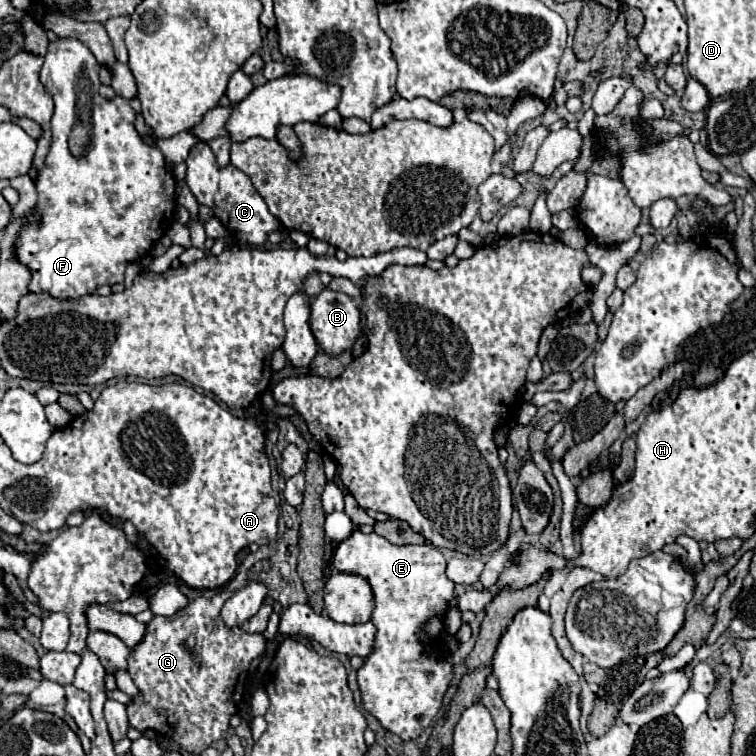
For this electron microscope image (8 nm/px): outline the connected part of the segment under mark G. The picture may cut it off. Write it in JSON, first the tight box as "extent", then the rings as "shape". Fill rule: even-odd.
{"extent":[128,591,266,753],"shape":[[[228,591],[218,593],[212,599],[198,597],[190,601],[188,607],[184,607],[176,615],[154,617],[148,623],[146,635],[142,643],[130,651],[130,663],[128,663],[128,673],[136,683],[136,687],[140,689],[140,695],[134,697],[132,705],[128,705],[128,717],[132,727],[140,731],[154,729],[158,733],[164,733],[190,753],[202,753],[212,741],[218,741],[226,735],[230,715],[236,711],[236,705],[242,699],[250,661],[258,657],[266,647],[264,635],[250,635],[244,629],[228,627],[222,621],[220,609],[228,597],[230,597]],[[200,659],[202,663],[208,663],[208,667],[212,665],[214,671],[200,671]]]}

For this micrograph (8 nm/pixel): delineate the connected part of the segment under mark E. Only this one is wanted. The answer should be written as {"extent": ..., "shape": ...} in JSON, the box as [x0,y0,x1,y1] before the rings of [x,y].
{"extent":[332,531,454,741],"shape":[[[352,531],[348,539],[344,539],[334,557],[332,565],[338,571],[346,573],[358,573],[366,577],[374,591],[376,607],[372,611],[372,623],[376,625],[376,643],[374,653],[364,659],[364,667],[358,671],[358,685],[362,691],[362,703],[366,711],[370,711],[388,731],[396,733],[404,741],[416,739],[436,717],[442,697],[452,681],[452,665],[448,665],[436,645],[436,639],[426,639],[420,633],[422,623],[432,615],[442,615],[446,609],[446,603],[454,597],[454,583],[446,577],[446,557],[440,549],[432,547],[430,543],[424,545],[392,545],[384,537],[376,533],[362,533]]]}

